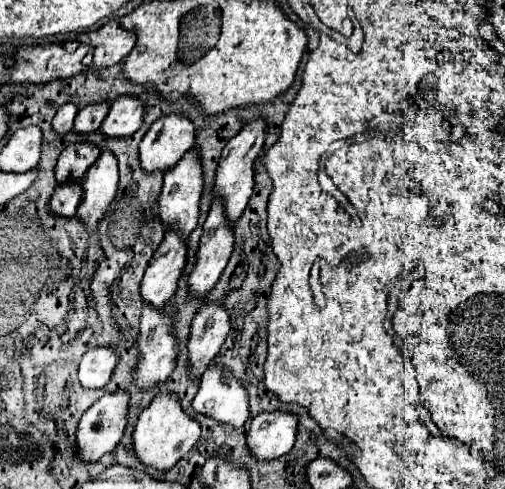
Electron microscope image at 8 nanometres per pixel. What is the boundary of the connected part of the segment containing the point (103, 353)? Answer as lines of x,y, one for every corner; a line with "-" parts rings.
98,345
90,349
80,361
80,369
78,369
80,383
86,389
102,389
112,377
118,357
120,355
116,355
116,351
112,351
112,347
108,345

